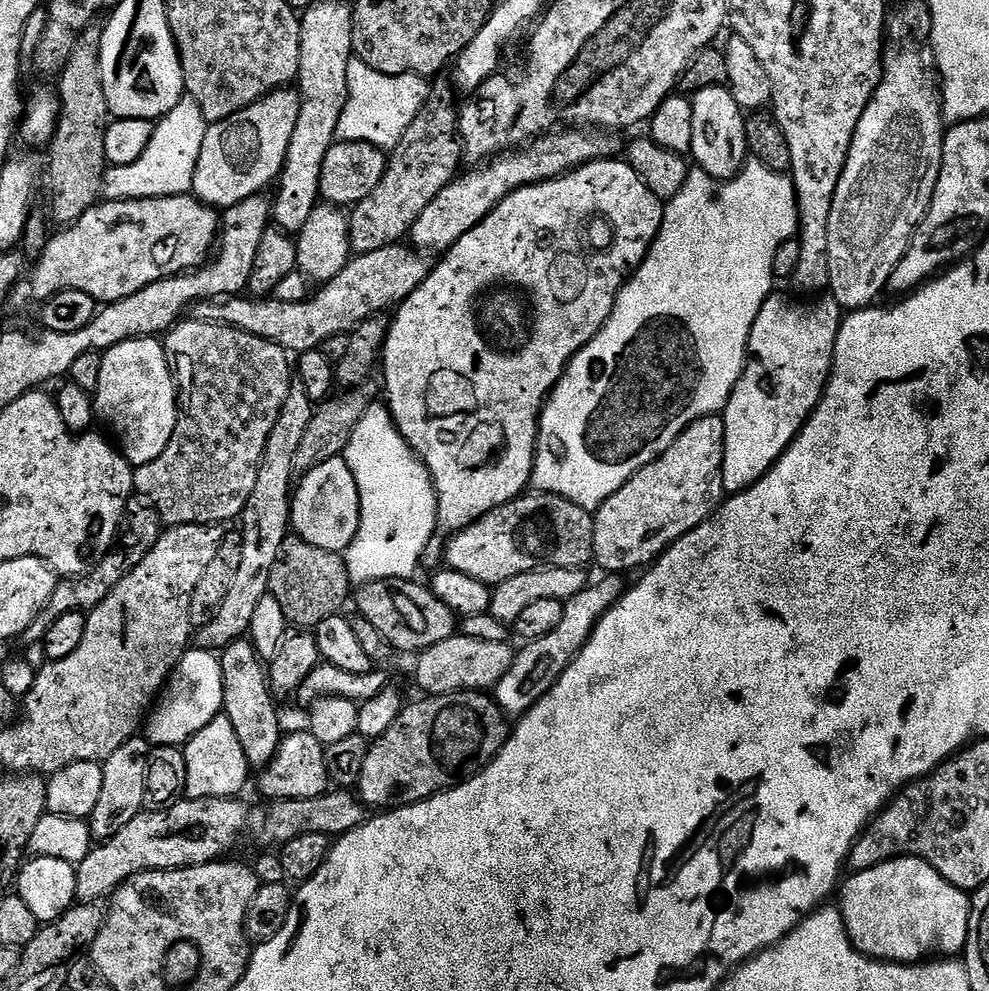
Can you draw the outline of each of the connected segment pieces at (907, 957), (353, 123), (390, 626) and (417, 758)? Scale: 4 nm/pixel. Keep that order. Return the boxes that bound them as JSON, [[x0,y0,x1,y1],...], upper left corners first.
[[838,856,972,964],[336,58,430,150],[354,579,458,653],[358,691,509,810]]

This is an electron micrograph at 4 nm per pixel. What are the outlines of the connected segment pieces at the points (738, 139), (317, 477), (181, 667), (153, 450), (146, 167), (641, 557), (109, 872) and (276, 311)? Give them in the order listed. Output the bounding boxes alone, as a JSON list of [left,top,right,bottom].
[[691,87,750,180],[291,458,360,552],[146,647,224,746],[94,338,178,466],[103,95,208,200],[594,415,726,574],[76,798,248,904],[190,243,430,354]]

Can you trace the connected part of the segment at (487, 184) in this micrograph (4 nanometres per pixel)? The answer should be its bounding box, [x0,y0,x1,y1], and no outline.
[410,130,620,254]

